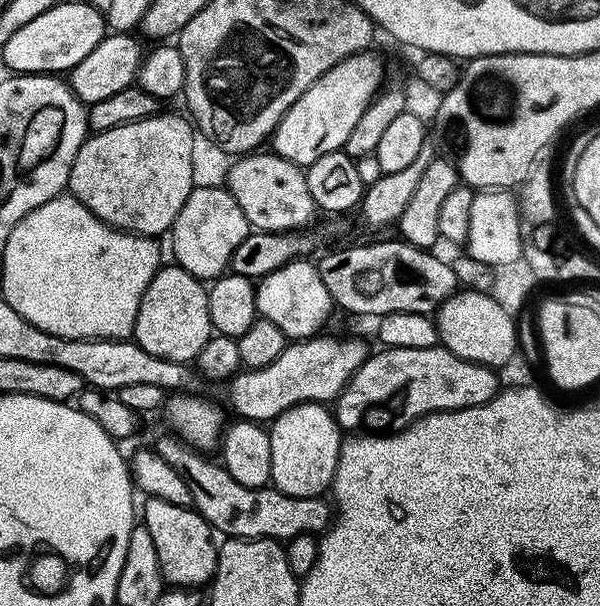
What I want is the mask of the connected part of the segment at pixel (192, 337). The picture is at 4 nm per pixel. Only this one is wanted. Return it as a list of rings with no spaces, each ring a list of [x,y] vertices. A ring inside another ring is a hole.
[[[161,267],[154,282],[150,282],[150,290],[146,290],[142,298],[134,343],[146,350],[146,354],[154,354],[154,358],[191,365],[199,359],[203,348],[214,337],[208,288],[185,268],[171,267]]]

